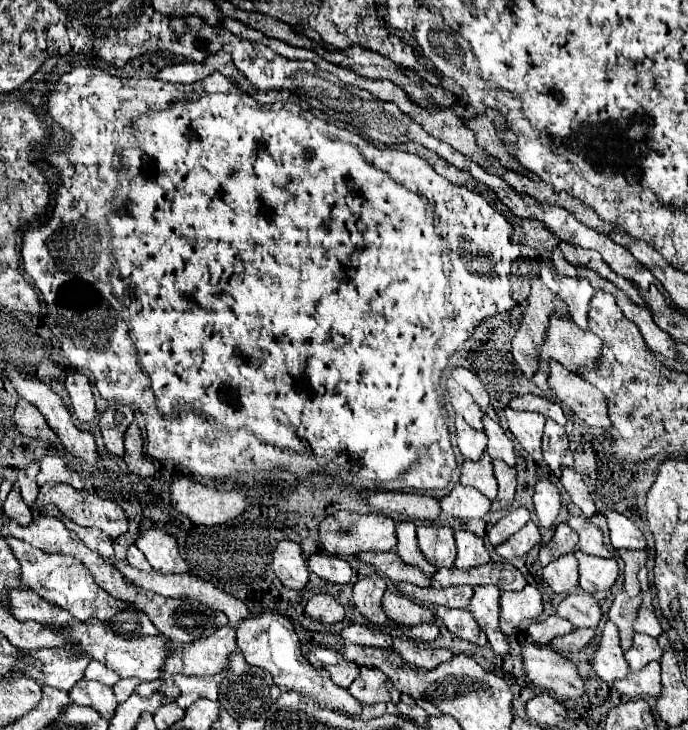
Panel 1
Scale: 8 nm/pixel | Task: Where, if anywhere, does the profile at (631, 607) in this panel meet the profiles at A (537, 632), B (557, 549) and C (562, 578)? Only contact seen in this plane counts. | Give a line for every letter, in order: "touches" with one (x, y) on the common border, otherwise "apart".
A: apart
B: apart
C: apart

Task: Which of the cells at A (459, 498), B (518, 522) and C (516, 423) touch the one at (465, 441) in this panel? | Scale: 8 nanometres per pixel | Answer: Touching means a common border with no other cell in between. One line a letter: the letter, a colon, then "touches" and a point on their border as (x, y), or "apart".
A: apart
B: apart
C: apart

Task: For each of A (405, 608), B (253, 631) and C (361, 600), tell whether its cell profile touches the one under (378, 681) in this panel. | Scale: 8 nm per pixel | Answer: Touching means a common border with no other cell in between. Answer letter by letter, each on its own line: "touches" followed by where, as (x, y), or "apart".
A: apart
B: touches (353, 697)
C: apart

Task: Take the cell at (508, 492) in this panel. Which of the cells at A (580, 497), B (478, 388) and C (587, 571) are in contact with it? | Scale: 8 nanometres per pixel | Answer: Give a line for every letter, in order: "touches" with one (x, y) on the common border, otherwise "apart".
A: apart
B: apart
C: apart

